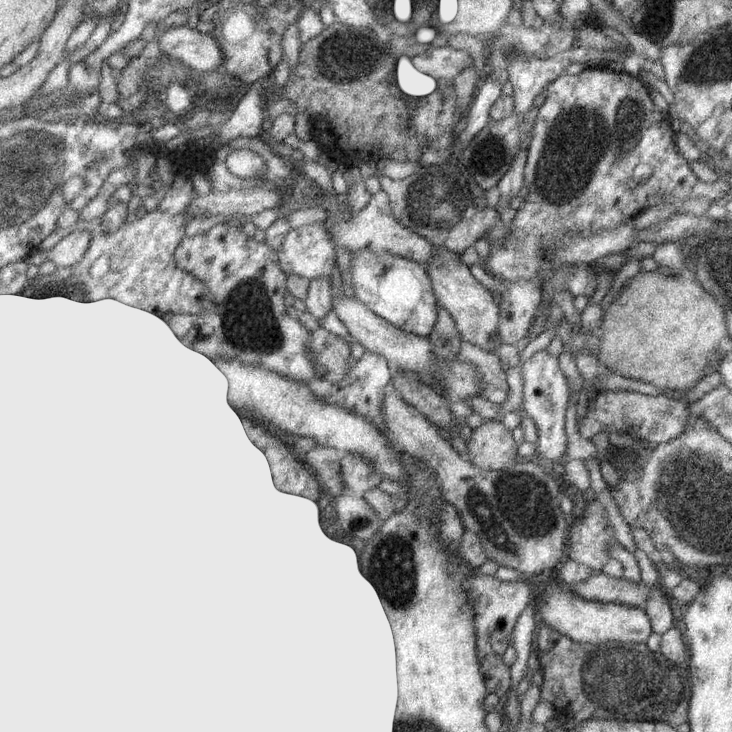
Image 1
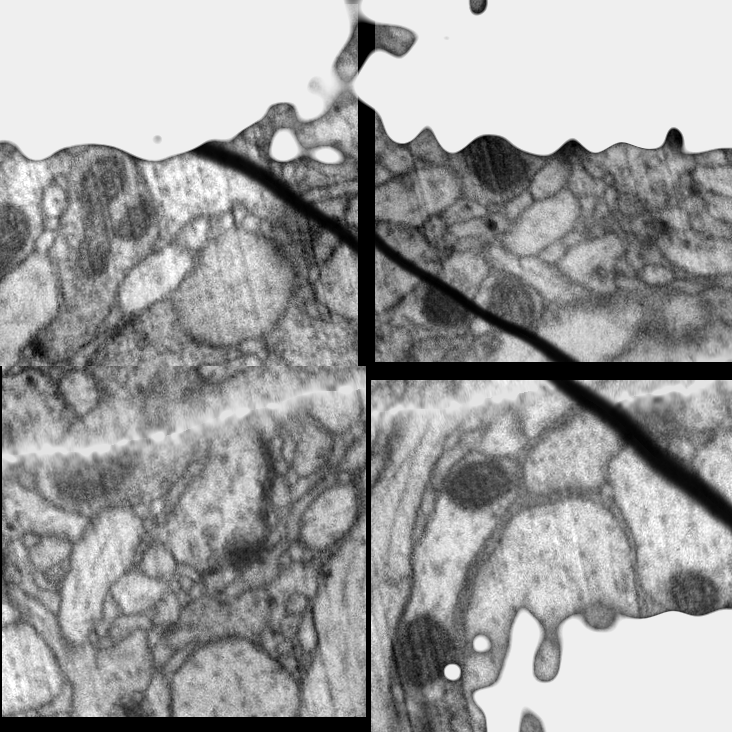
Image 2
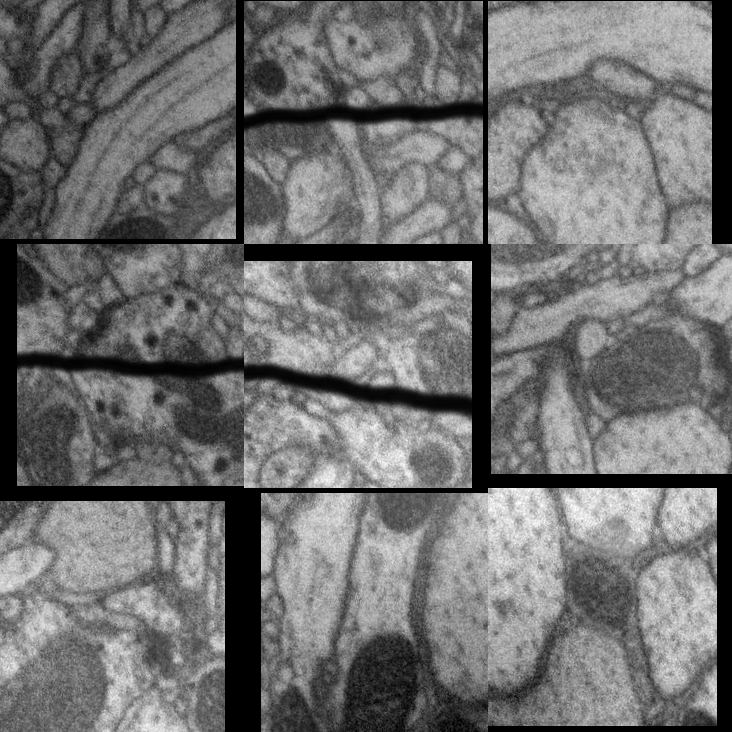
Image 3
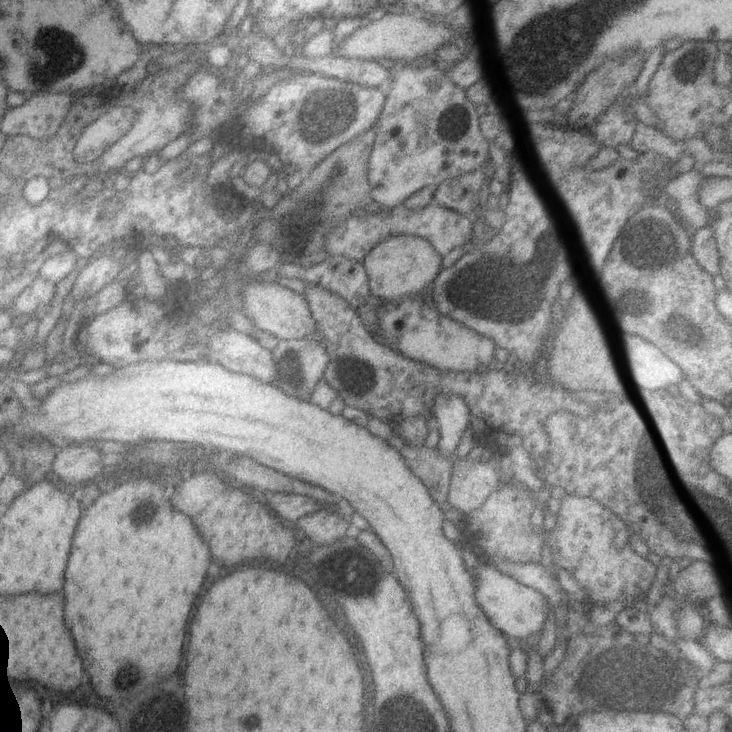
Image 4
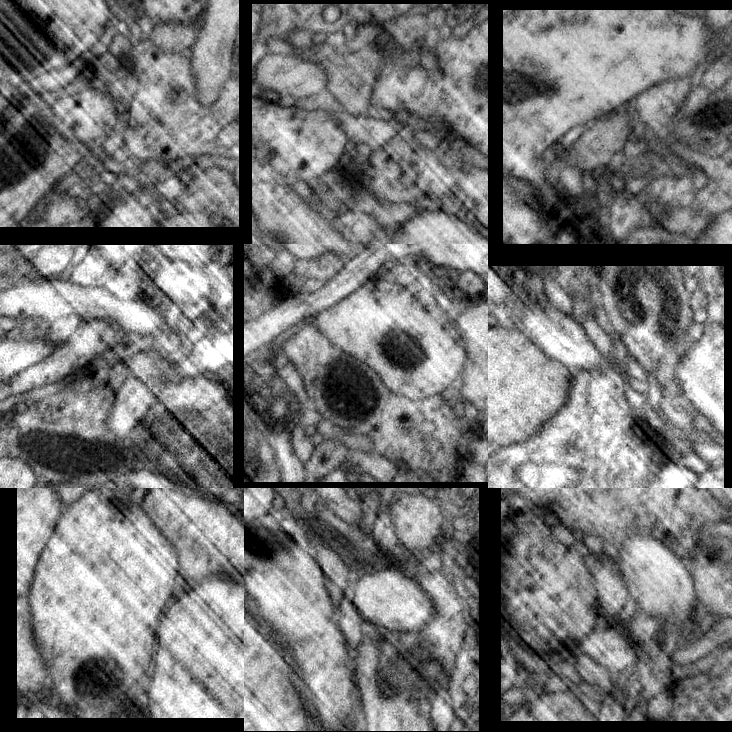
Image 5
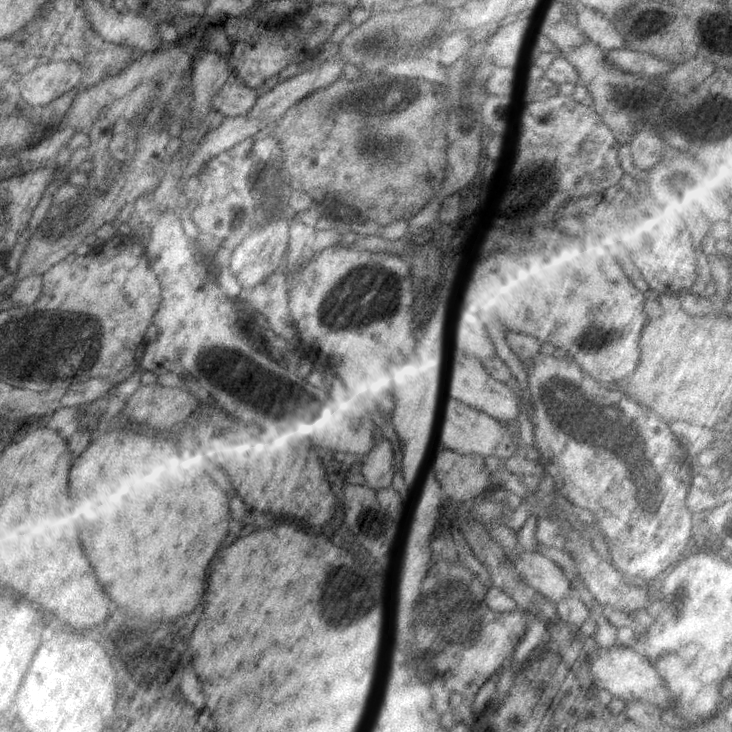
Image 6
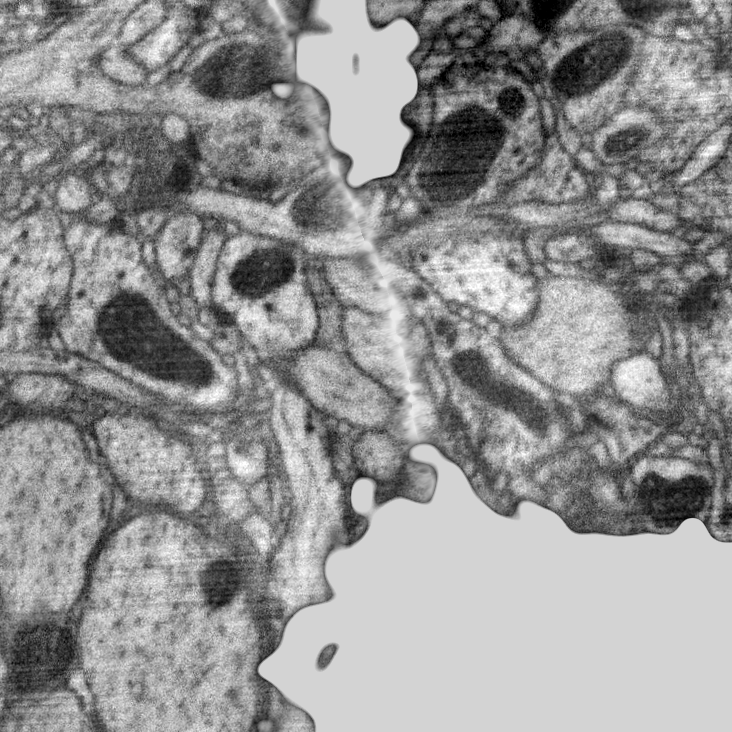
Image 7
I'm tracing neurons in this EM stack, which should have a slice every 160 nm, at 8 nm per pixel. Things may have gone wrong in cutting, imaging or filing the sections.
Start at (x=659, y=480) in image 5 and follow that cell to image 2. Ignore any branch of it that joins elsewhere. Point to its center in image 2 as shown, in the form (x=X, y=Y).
(x=81, y=394)

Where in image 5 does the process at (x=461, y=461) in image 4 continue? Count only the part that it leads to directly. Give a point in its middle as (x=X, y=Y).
(x=416, y=520)

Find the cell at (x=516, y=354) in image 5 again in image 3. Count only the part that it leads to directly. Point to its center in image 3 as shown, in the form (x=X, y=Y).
(x=105, y=537)

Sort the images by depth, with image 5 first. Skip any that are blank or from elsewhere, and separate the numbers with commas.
5, 2, 4, 3, 1, 7, 6

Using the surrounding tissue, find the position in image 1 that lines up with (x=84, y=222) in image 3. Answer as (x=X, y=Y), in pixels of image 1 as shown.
(x=433, y=536)

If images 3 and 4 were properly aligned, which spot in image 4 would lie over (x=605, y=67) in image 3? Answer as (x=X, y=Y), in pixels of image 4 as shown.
(x=108, y=439)

